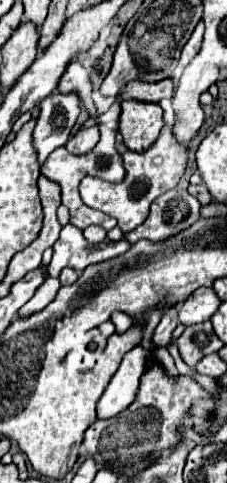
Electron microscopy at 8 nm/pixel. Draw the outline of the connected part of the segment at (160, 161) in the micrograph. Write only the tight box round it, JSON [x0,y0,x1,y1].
[79,121,187,235]

